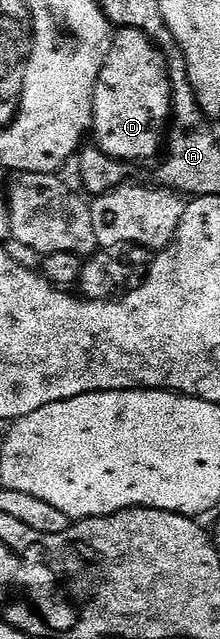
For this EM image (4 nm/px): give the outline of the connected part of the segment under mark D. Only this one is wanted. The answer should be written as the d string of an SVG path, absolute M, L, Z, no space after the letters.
M120 29L106 47L103 67L95 85L93 96L94 145L98 146L99 151L107 155L108 159L120 158L123 162L143 162L146 158L153 157L158 150L160 153L165 146L165 131L168 129L173 113L171 96L171 76L159 47L141 30Z

